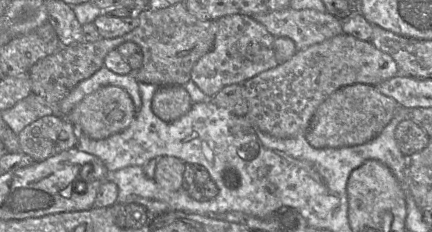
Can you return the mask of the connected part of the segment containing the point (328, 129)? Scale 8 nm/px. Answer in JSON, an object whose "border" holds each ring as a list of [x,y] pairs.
{"border":[[[369,84],[344,86],[329,95],[316,109],[304,136],[314,148],[341,148],[367,143],[389,124],[400,107],[397,101]]]}

